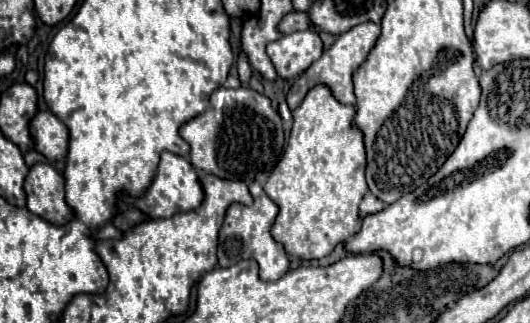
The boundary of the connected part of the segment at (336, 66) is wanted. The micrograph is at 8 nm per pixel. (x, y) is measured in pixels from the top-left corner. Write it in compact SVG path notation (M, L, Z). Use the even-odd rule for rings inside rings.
M362 23L362 25L352 27L350 31L342 33L342 35L334 41L334 45L332 45L328 51L324 51L322 57L320 57L316 63L312 63L312 65L298 77L298 81L294 81L294 85L290 87L290 93L288 93L288 107L294 111L294 109L302 103L304 95L308 93L308 89L314 87L316 83L328 85L328 87L332 89L334 97L336 97L340 103L346 103L346 105L356 103L352 75L354 75L354 71L366 61L366 57L370 55L374 43L378 41L378 35L380 35L380 23Z

